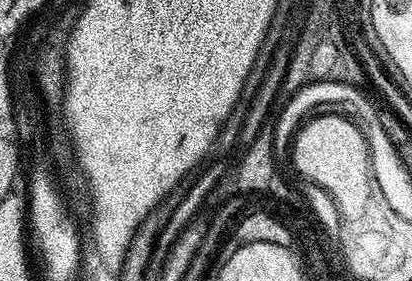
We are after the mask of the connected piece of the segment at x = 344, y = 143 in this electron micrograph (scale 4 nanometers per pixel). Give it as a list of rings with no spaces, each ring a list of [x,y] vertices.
[[[316,117],[310,121],[295,134],[290,158],[305,182],[312,182],[328,193],[335,212],[341,213],[344,221],[358,219],[362,215],[364,201],[374,199],[369,144],[365,134],[359,124],[351,125],[344,117]]]

